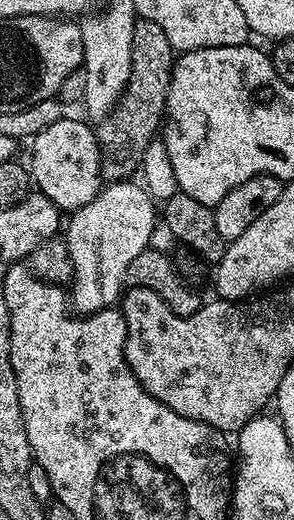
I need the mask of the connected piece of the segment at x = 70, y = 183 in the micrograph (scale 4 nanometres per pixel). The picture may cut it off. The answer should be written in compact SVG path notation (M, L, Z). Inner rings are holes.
M64 116L56 120L56 124L48 124L48 128L41 130L29 143L28 173L33 185L37 193L48 196L62 212L84 208L104 185L98 135L89 121L79 118Z

